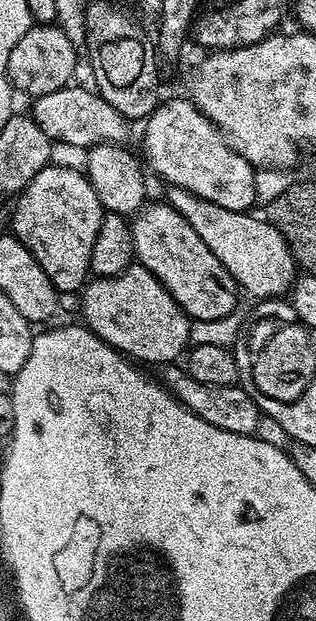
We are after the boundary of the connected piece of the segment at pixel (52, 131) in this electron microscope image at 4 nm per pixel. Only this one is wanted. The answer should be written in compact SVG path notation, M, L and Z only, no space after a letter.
M70 84L63 89L34 99L31 116L50 141L88 149L98 144L123 144L129 134L129 122L92 89Z

